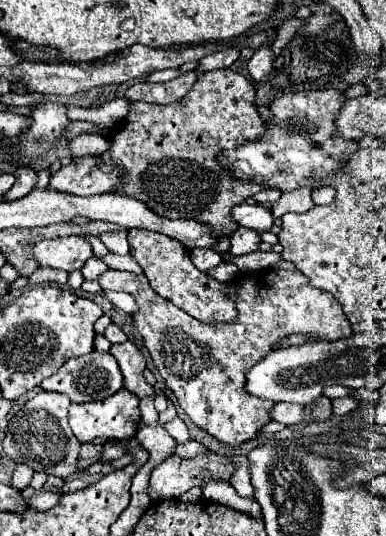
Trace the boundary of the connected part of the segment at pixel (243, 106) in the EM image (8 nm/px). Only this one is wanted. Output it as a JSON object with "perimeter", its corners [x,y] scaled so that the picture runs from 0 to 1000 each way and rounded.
{"perimeter":[[[557,131],[521,138],[484,179],[464,190],[417,198],[417,194],[381,194],[381,190],[345,190],[339,209],[313,231],[313,239],[293,250],[282,284],[262,287],[267,302],[303,302],[308,313],[324,321],[324,351],[303,354],[308,362],[334,362],[365,377],[381,377],[396,396],[433,407],[500,407],[547,418],[552,425],[619,425],[604,414],[598,388],[624,381],[635,369],[655,366],[676,351],[650,340],[619,340],[593,328],[588,317],[567,313],[562,287],[573,280],[614,276],[630,261],[671,261],[687,231],[661,205],[661,164],[655,157],[604,134],[604,131]]]}

